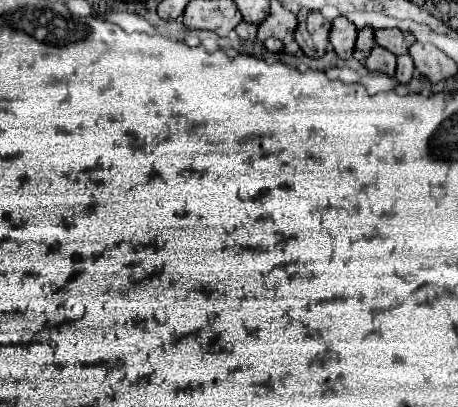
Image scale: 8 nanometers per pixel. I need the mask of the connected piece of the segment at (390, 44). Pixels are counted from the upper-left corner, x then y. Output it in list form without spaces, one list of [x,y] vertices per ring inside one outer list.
[[[384,28],[384,30],[376,30],[376,44],[386,48],[388,52],[392,52],[394,56],[404,56],[408,54],[410,46],[414,44],[414,34],[412,32],[402,32],[398,28]]]

